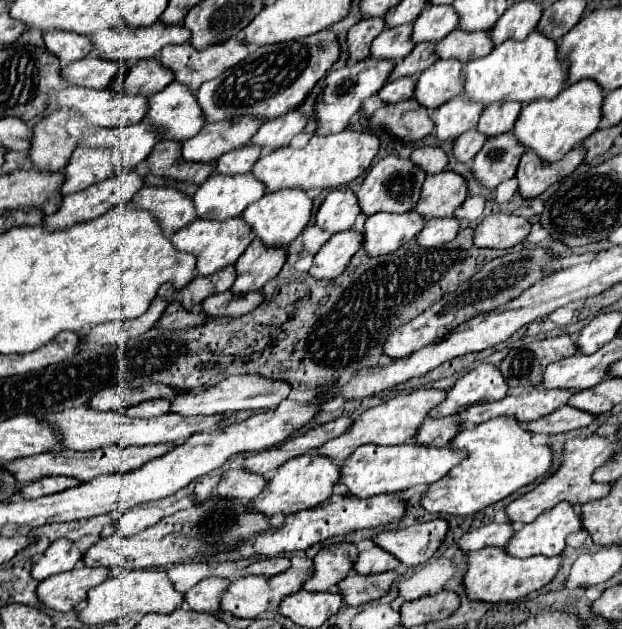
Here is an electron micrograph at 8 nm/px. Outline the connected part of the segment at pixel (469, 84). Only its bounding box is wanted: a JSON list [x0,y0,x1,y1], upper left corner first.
[462,32,568,106]

